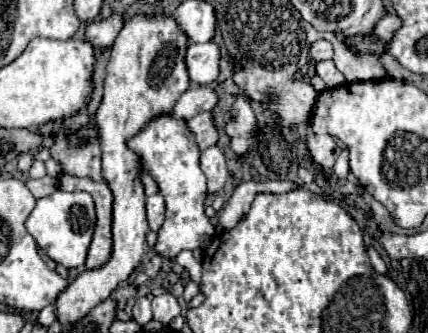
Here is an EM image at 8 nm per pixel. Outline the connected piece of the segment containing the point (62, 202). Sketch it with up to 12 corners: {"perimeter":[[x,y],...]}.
{"perimeter":[[88,192],[38,198],[26,220],[42,252],[84,266],[96,210]]}

